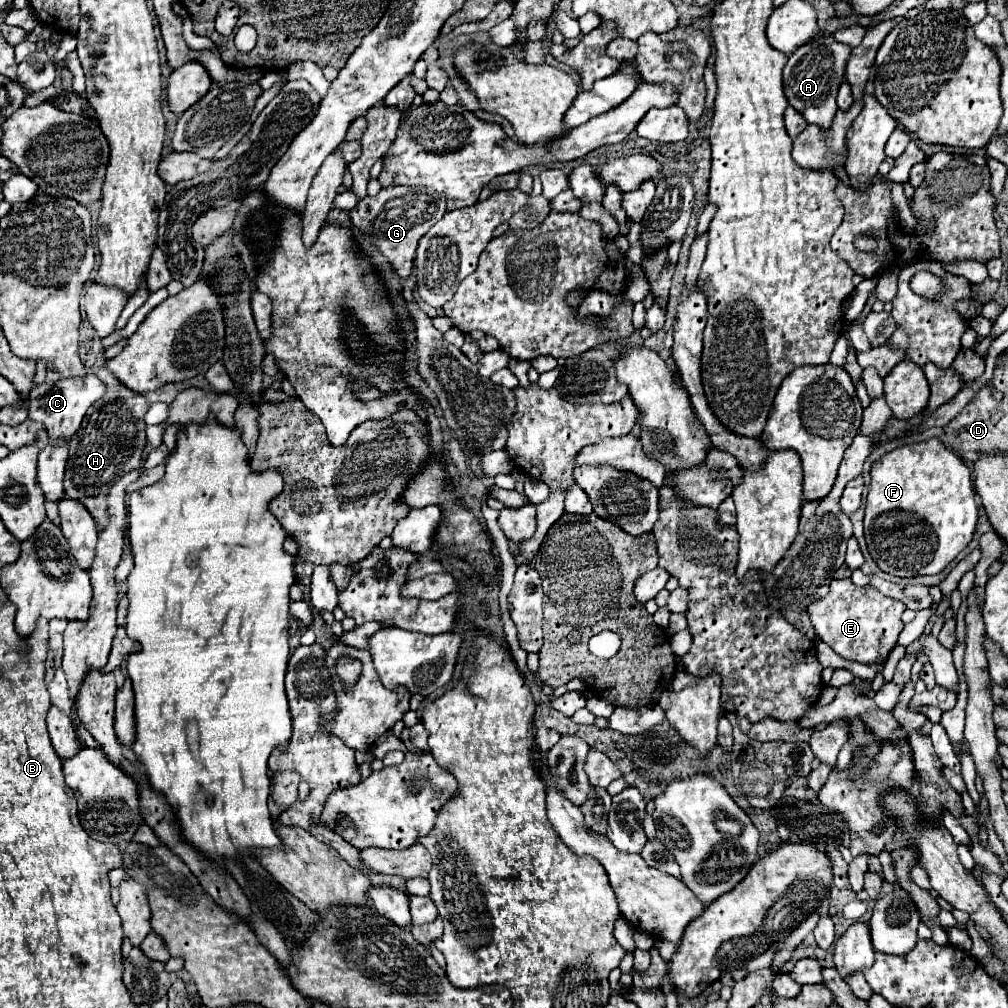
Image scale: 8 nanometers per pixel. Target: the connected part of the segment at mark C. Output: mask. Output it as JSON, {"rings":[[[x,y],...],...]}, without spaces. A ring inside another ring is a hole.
{"rings":[[[93,373],[85,375],[79,381],[63,379],[63,381],[57,381],[57,383],[41,383],[31,391],[31,399],[27,403],[29,419],[39,421],[39,423],[45,425],[45,429],[49,433],[49,445],[59,445],[63,441],[69,441],[75,435],[75,431],[79,429],[79,425],[85,417],[85,411],[103,393],[105,393],[105,383]]]}

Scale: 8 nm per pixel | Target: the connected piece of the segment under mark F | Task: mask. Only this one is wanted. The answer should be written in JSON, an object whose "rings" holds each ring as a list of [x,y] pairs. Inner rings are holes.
{"rings":[[[939,439],[903,445],[873,463],[865,507],[865,539],[881,571],[897,577],[941,573],[973,539],[977,503],[971,471]]]}

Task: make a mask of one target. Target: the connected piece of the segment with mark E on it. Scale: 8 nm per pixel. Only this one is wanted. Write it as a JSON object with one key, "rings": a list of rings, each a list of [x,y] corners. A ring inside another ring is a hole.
{"rings":[[[833,579],[829,585],[829,593],[807,607],[811,625],[815,627],[819,639],[843,659],[859,663],[875,663],[877,657],[885,657],[887,653],[891,653],[903,629],[903,611],[905,605],[901,601],[881,595],[871,585],[857,587],[851,579]]]}

